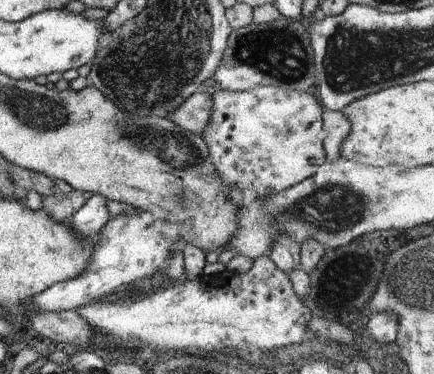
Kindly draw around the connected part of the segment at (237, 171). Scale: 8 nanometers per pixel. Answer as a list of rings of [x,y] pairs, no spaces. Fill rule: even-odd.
[[[258,85],[243,91],[216,89],[213,92],[210,96],[210,116],[200,138],[207,148],[208,160],[223,193],[229,193],[236,186],[244,201],[253,201],[261,190],[279,193],[313,177],[319,166],[326,162],[322,148],[326,136],[322,124],[324,109],[317,96],[313,95],[309,90],[297,91],[283,85]]]

